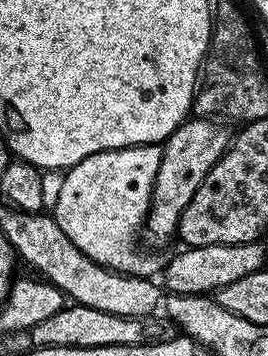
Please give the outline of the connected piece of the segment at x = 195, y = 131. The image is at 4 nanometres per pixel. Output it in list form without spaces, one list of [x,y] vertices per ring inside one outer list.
[[[191,116],[167,137],[166,142],[162,143],[163,155],[157,168],[151,193],[151,207],[147,210],[145,223],[146,237],[148,234],[157,245],[163,246],[170,238],[174,239],[178,235],[181,212],[185,212],[189,200],[193,200],[193,192],[201,188],[201,180],[205,180],[213,164],[217,164],[219,157],[231,145],[232,135],[227,134],[223,126],[226,125],[209,118]]]

